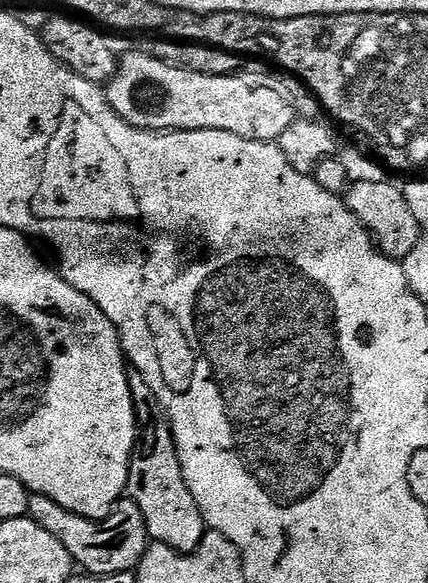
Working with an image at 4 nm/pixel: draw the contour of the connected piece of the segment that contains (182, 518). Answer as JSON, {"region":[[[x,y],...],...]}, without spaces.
{"region":[[[130,370],[129,384],[137,418],[137,440],[129,462],[128,498],[139,505],[139,513],[143,513],[152,542],[162,543],[182,553],[193,551],[199,541],[203,541],[207,528],[203,513],[199,513],[199,505],[195,505],[195,497],[191,497],[191,489],[187,489],[187,481],[183,481],[183,469],[173,440],[173,430],[169,428],[169,417],[161,408],[159,397],[155,397],[155,389],[147,385],[143,373]]]}

